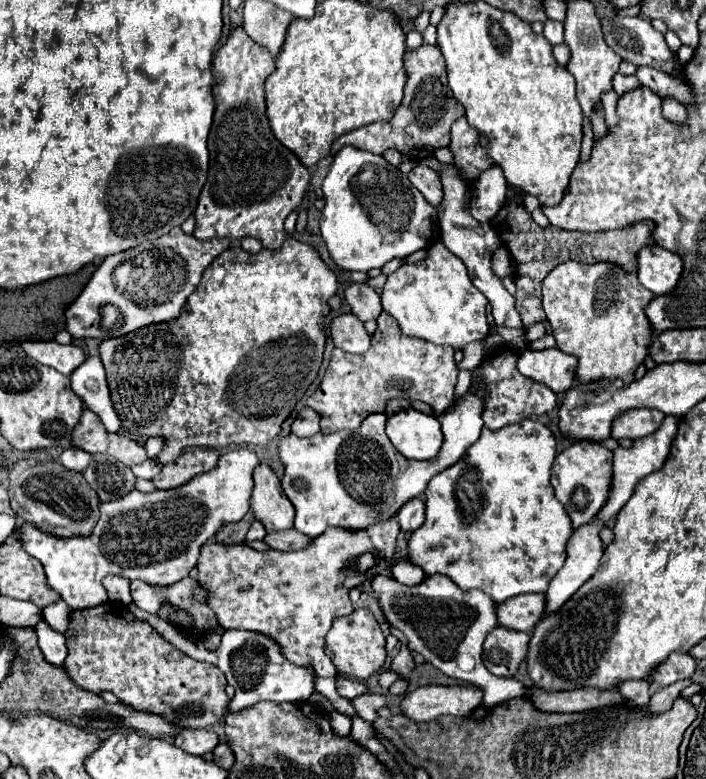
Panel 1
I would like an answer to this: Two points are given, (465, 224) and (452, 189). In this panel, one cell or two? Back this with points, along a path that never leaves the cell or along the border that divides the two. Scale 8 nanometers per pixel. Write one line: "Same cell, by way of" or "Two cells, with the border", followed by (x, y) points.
Same cell, by way of (449, 209)

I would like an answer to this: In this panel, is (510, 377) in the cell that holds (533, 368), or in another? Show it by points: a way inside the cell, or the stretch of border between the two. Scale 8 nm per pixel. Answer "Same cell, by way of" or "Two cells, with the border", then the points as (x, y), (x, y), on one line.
Two cells, with the border (520, 355), (517, 369), (525, 377), (546, 385), (559, 396)

